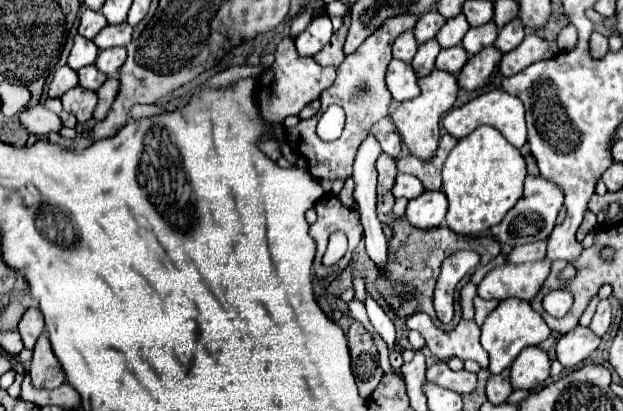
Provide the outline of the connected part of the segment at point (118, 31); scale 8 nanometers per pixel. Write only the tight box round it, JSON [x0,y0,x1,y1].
[94,22,132,50]

